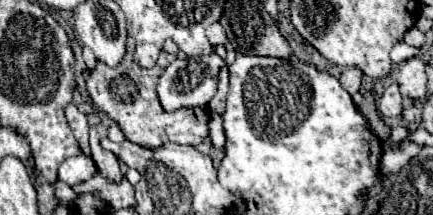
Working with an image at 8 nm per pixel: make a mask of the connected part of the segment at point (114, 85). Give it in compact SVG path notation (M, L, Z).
M128 38L126 56L124 56L122 64L116 68L108 68L106 64L98 62L96 68L90 72L90 78L86 82L92 104L100 112L106 112L114 122L118 122L124 136L142 148L158 150L164 142L198 146L208 136L208 116L196 116L194 110L190 110L190 108L180 108L178 112L166 112L158 100L156 82L162 76L164 68L174 58L176 56L162 50L160 64L156 64L154 68L142 68L134 60L134 40Z

